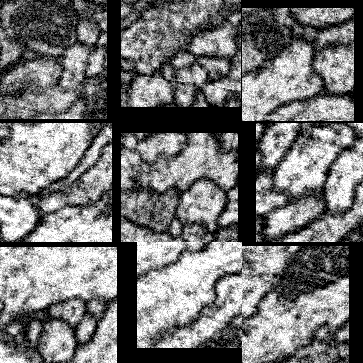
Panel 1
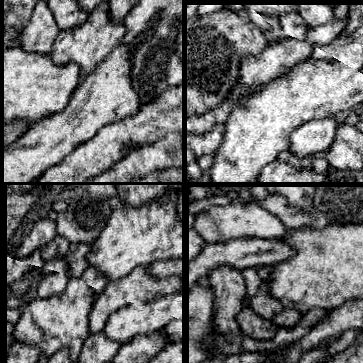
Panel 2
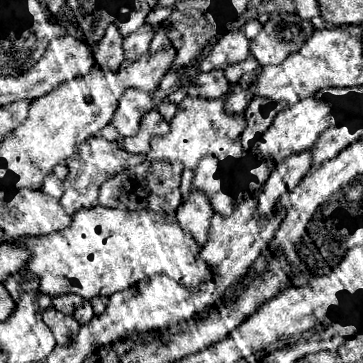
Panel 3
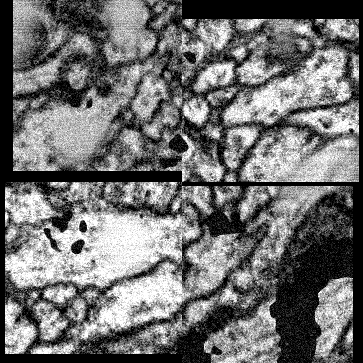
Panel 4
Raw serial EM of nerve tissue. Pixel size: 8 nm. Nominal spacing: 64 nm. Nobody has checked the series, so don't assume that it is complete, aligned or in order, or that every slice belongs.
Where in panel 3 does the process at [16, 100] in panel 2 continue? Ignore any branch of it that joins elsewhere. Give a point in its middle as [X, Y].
[105, 252]

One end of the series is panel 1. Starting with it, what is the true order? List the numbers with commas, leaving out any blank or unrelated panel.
1, 4, 3, 2

